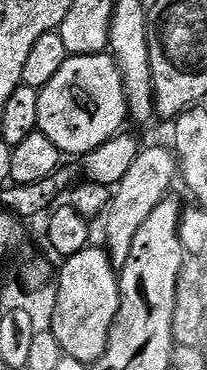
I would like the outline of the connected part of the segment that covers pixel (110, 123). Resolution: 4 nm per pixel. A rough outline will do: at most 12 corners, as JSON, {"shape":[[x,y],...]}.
{"shape":[[110,54],[68,55],[39,94],[38,131],[71,158],[128,120]]}

